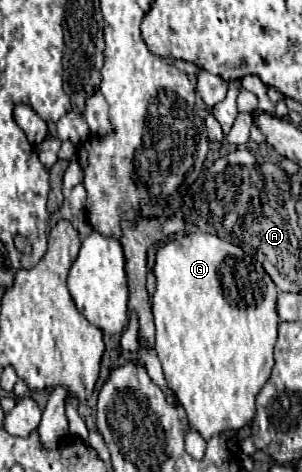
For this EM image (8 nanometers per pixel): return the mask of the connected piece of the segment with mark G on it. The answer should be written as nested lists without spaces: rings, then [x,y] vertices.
[[[185,234],[157,248],[155,294],[151,300],[155,316],[155,350],[163,364],[169,388],[185,406],[191,426],[209,440],[225,430],[241,430],[255,416],[255,396],[273,370],[273,346],[277,340],[277,288],[263,266],[239,246],[215,234]]]

